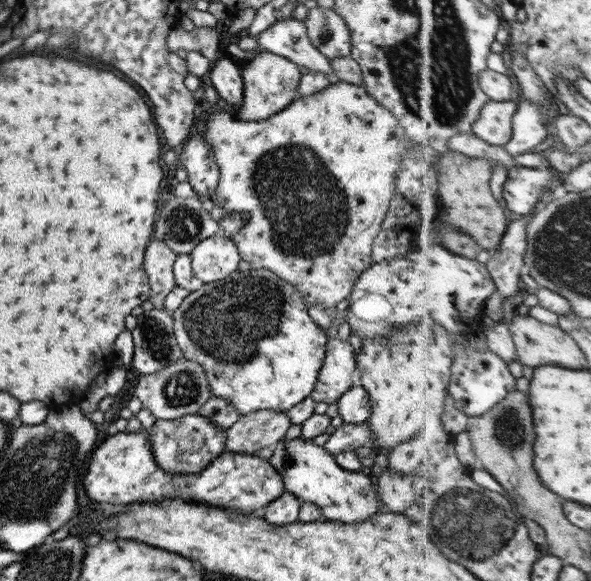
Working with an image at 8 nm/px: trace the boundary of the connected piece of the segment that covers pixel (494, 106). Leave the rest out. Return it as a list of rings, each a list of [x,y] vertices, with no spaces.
[[[490,100],[482,110],[473,131],[495,146],[508,145],[514,137],[514,120],[520,104],[514,101]]]

